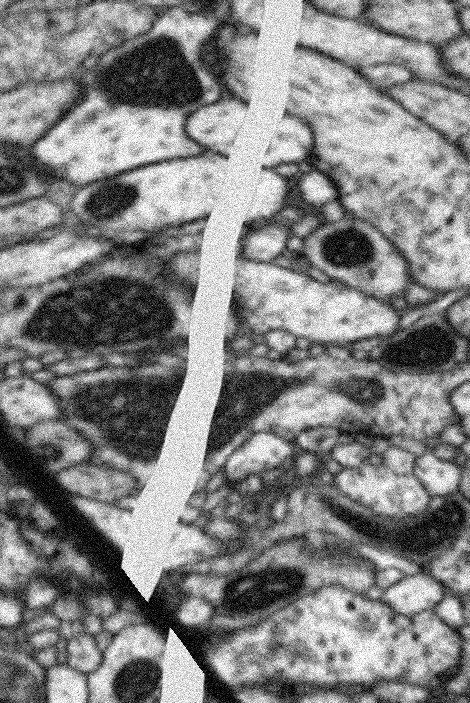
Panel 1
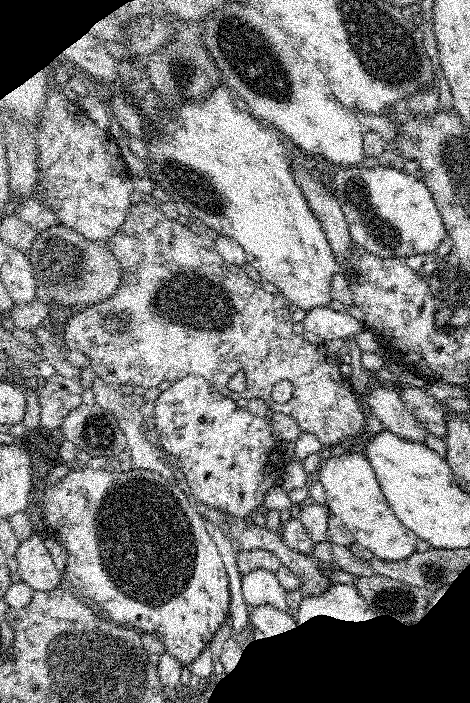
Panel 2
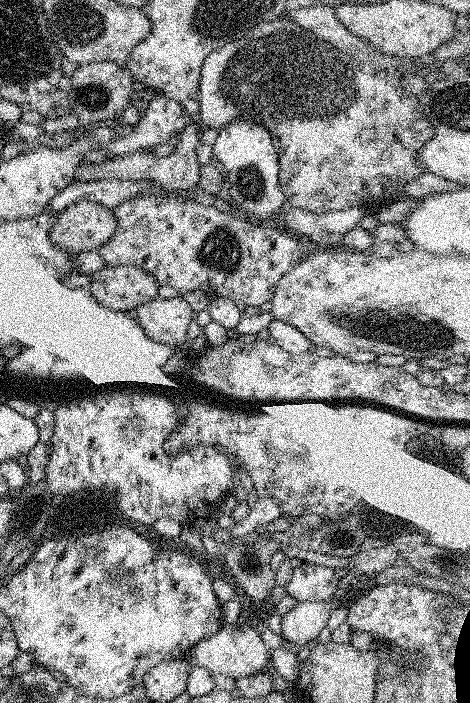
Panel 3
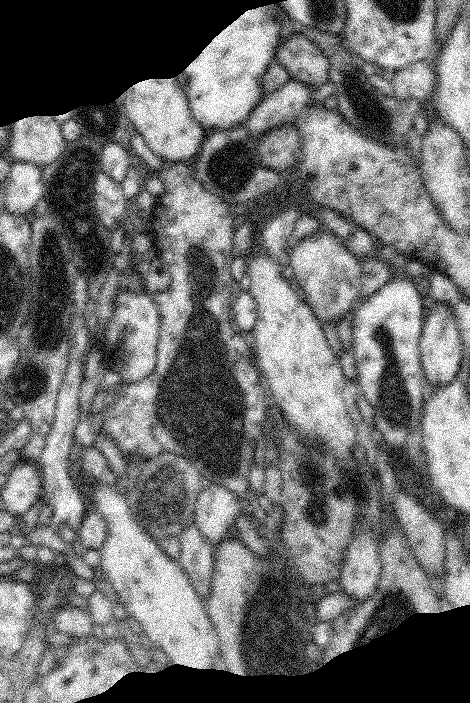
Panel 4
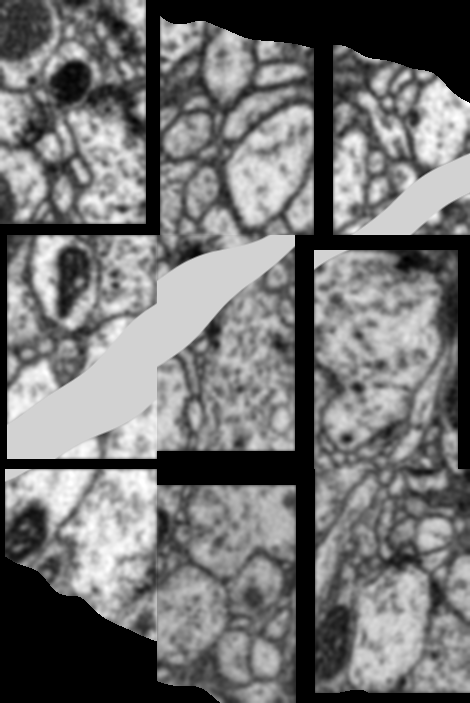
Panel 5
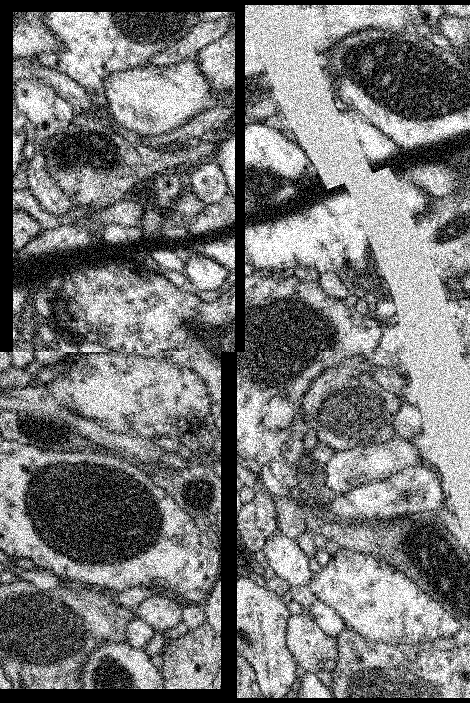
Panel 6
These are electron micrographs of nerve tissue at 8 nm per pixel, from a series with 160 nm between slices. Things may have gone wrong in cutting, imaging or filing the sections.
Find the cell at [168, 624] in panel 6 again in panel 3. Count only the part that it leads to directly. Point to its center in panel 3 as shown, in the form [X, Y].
[168, 680]

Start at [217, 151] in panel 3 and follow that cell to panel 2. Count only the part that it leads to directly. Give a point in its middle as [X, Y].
[391, 214]

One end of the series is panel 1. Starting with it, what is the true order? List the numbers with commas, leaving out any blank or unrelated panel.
1, 4, 6, 2, 5, 3

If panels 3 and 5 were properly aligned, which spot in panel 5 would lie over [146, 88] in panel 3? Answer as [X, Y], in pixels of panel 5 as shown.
[21, 125]

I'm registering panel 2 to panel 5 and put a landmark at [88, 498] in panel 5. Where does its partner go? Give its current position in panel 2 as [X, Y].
[224, 102]

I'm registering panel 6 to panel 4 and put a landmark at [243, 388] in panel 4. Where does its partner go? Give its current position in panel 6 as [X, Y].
[276, 294]

